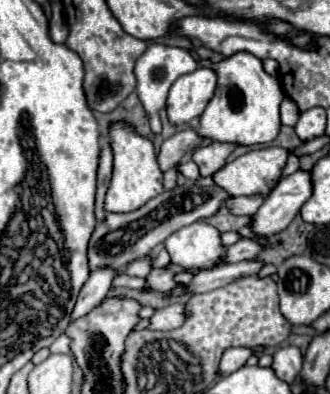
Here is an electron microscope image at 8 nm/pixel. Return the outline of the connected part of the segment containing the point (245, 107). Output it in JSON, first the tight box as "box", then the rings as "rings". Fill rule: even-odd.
{"box":[200,51,284,145],"rings":[[[238,51],[220,61],[200,59],[202,67],[212,69],[218,75],[214,97],[206,105],[200,117],[200,135],[214,141],[234,141],[242,145],[258,145],[276,139],[280,131],[280,101],[284,93],[276,77],[268,75],[262,61],[248,51]]]}

